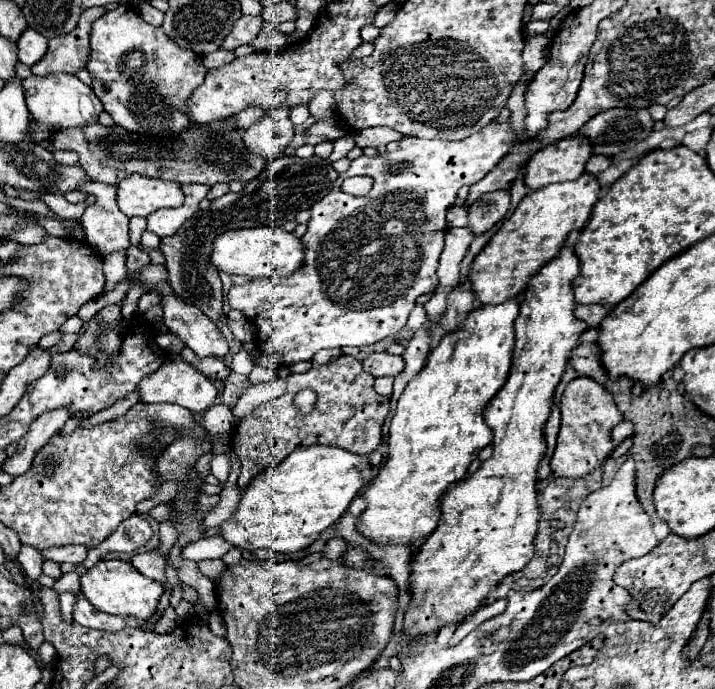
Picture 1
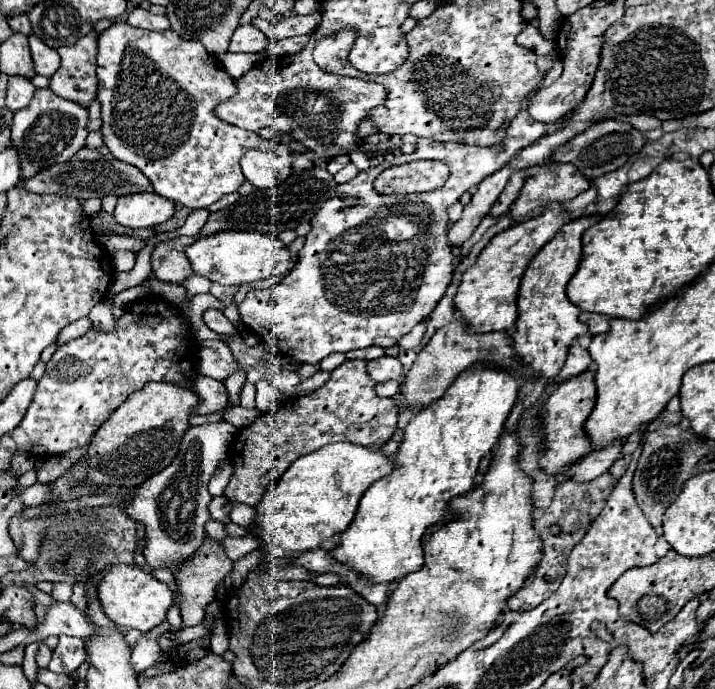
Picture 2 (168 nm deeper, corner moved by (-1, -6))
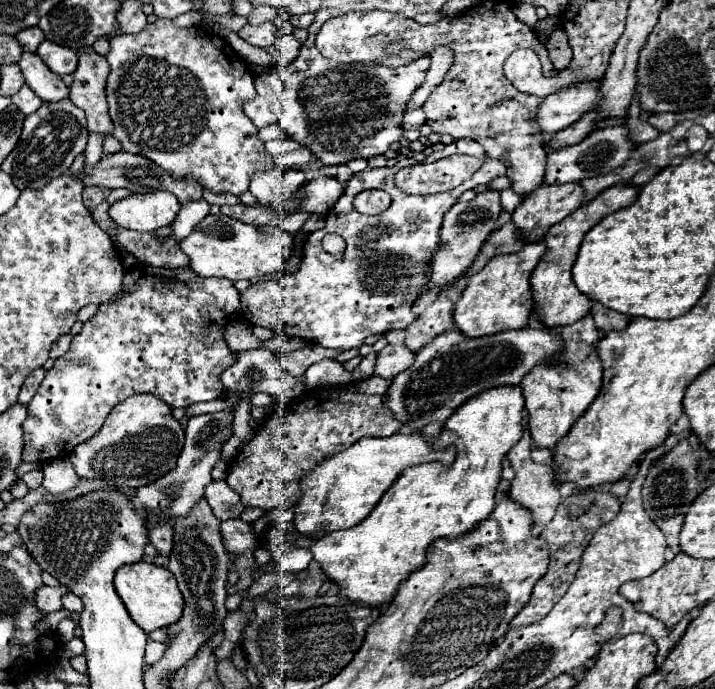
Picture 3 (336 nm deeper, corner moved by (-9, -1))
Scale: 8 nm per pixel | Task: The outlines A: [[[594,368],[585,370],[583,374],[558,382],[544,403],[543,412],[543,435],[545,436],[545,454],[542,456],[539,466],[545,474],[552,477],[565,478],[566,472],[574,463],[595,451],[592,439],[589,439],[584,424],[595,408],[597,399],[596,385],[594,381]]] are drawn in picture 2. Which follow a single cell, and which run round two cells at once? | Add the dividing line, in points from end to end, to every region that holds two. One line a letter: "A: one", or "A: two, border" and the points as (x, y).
A: one

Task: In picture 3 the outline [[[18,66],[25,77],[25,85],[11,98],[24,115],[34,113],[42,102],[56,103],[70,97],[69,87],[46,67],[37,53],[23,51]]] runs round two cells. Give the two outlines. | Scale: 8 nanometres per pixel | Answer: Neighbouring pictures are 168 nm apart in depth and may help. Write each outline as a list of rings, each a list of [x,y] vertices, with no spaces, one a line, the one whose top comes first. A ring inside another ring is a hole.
[[[23,51],[18,63],[25,85],[45,103],[68,100],[70,89],[56,73],[52,73],[35,52]]]
[[[22,85],[22,88],[11,95],[11,98],[13,104],[27,116],[39,109],[43,102],[32,92],[32,89],[29,89],[28,85]]]

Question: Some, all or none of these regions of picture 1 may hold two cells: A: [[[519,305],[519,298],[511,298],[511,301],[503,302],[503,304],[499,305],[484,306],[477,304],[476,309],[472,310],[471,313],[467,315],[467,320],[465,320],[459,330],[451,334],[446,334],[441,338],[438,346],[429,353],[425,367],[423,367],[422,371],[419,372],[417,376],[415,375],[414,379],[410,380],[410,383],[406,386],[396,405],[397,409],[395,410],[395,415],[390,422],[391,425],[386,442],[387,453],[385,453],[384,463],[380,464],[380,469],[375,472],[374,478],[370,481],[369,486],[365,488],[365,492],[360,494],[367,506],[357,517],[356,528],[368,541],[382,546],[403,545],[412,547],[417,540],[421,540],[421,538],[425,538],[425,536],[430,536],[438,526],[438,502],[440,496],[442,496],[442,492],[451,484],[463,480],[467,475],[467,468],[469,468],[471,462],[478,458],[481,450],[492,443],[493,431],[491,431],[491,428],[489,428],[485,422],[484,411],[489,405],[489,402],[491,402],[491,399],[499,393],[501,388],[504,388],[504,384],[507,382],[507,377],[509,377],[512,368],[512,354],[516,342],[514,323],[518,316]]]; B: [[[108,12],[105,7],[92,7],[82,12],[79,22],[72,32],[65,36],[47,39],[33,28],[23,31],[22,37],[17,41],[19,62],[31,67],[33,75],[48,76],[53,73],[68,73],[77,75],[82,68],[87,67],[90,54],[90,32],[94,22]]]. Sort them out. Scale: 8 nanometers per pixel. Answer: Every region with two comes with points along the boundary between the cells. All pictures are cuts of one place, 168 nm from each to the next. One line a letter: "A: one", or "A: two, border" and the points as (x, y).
A: one
B: two, border (48, 39), (45, 54), (31, 67)

